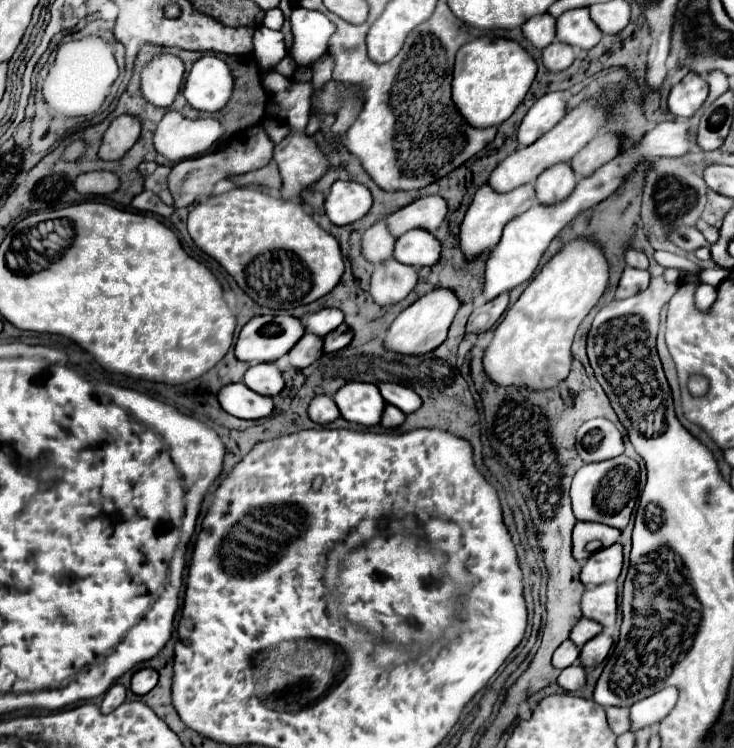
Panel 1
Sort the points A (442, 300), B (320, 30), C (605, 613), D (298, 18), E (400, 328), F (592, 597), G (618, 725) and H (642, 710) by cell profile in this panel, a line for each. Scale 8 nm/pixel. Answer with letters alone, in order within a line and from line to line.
A E
B D
C F
G
H

